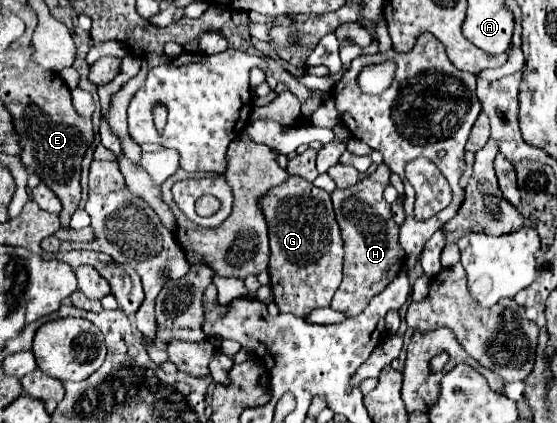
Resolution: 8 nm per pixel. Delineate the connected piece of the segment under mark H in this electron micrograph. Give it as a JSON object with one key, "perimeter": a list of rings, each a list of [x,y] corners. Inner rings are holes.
{"perimeter":[[[382,162],[376,172],[366,176],[362,182],[332,192],[336,222],[340,226],[340,234],[344,240],[344,280],[332,298],[332,308],[348,312],[350,316],[358,316],[374,298],[374,294],[382,292],[392,278],[404,266],[404,250],[398,244],[398,224],[392,218],[390,204],[384,200],[382,192],[390,182],[390,168]]]}

